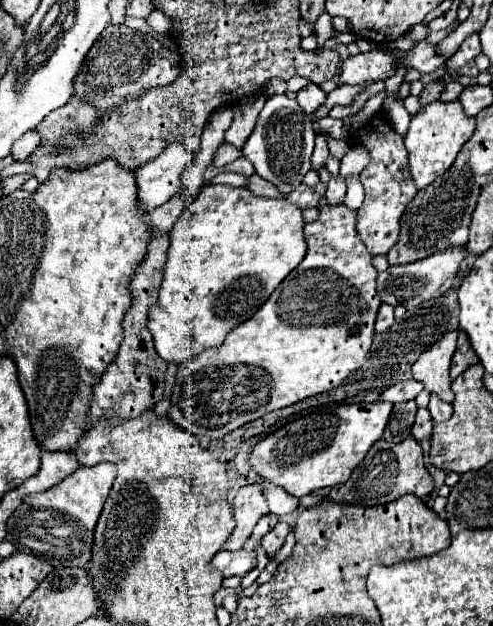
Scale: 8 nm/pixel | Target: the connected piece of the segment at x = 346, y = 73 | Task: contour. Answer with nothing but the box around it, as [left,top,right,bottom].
[340,50,396,84]

